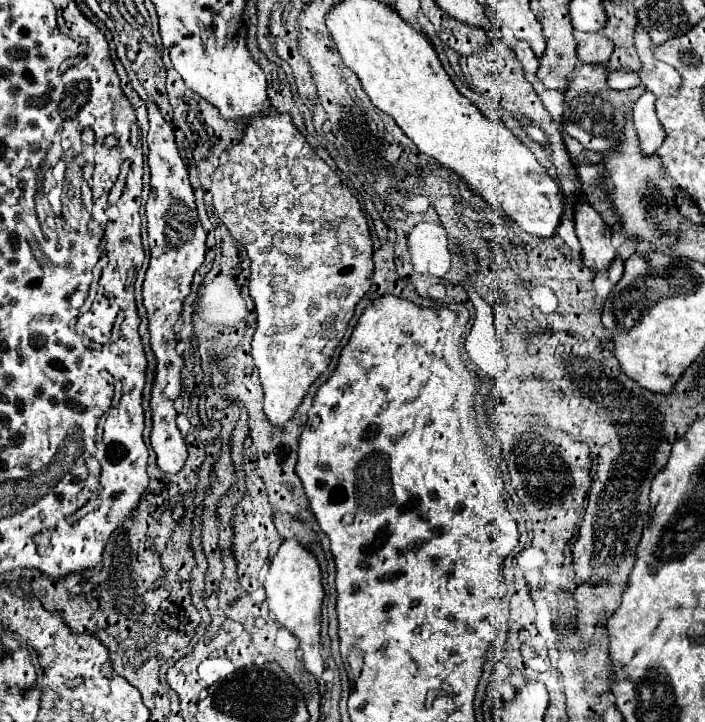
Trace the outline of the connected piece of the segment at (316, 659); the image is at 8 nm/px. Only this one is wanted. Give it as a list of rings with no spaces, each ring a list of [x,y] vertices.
[[[295,539],[283,541],[277,555],[271,561],[271,567],[265,577],[265,591],[269,611],[273,613],[275,621],[289,629],[299,639],[299,649],[303,651],[303,665],[309,671],[309,663],[323,663],[319,653],[319,629],[321,629],[321,601],[323,601],[323,587],[321,587],[321,571],[317,559]]]

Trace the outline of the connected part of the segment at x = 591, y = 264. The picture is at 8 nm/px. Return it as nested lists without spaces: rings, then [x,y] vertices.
[[[581,201],[575,207],[575,231],[581,243],[583,265],[593,273],[607,269],[617,257],[617,251],[611,245],[611,229],[587,201]]]

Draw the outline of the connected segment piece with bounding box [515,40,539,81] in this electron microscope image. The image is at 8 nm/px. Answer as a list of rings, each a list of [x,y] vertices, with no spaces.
[[[519,40],[515,45],[515,55],[517,55],[517,59],[523,65],[523,71],[526,74],[527,80],[534,80],[539,64],[529,44]]]

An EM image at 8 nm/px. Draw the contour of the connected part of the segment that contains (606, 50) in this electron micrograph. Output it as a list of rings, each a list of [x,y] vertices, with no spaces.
[[[573,31],[577,41],[577,57],[583,63],[607,63],[609,55],[613,53],[613,43],[605,39],[601,33],[585,33]]]

